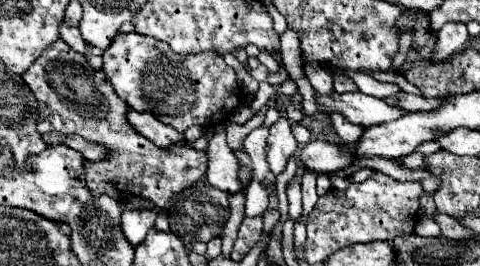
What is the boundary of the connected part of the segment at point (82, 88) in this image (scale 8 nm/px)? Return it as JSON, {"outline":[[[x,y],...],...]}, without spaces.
{"outline":[[[57,40],[43,50],[43,54],[25,72],[23,82],[27,82],[39,102],[37,130],[41,134],[79,134],[85,140],[115,150],[111,158],[85,162],[85,182],[95,196],[109,194],[109,186],[113,186],[121,194],[125,192],[125,196],[141,196],[163,208],[181,190],[195,184],[207,170],[207,154],[193,150],[191,144],[161,150],[151,140],[137,134],[137,130],[127,122],[127,102],[111,90],[111,82],[107,82],[103,70],[91,68],[87,58],[71,50],[63,40]]]}

